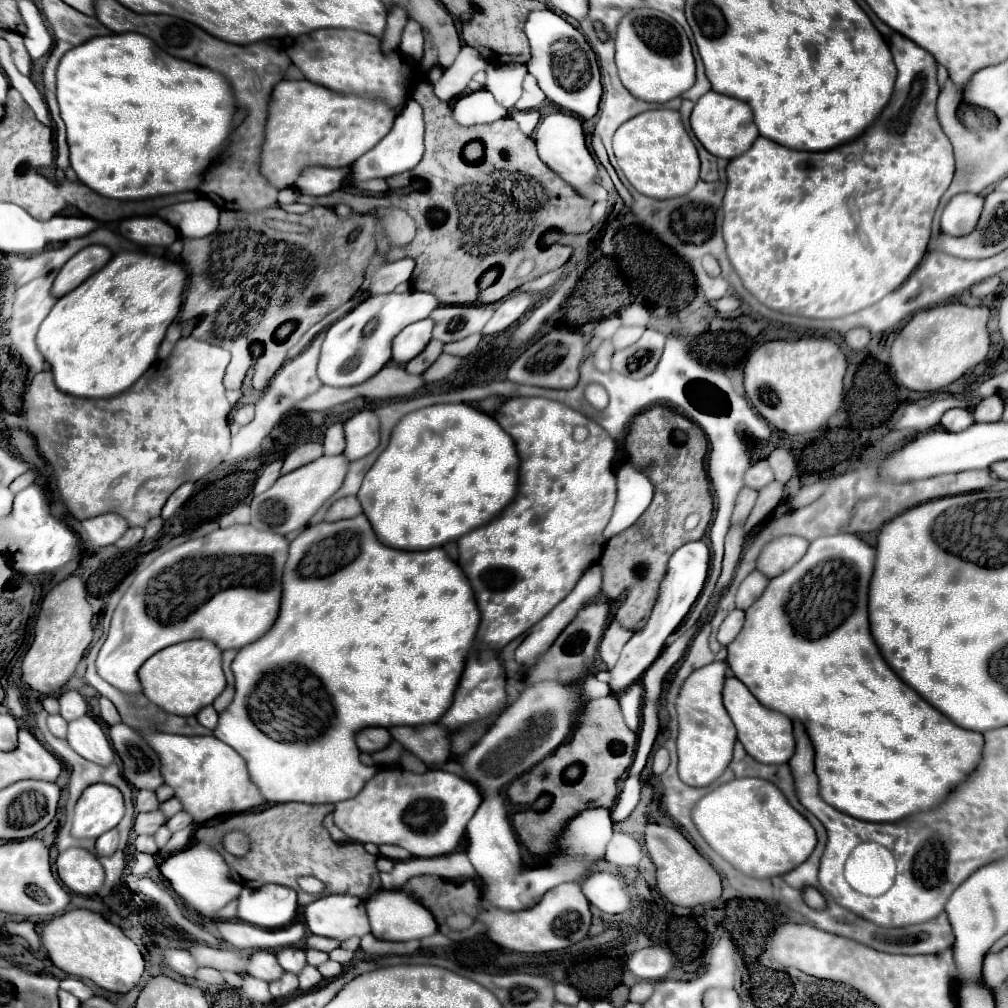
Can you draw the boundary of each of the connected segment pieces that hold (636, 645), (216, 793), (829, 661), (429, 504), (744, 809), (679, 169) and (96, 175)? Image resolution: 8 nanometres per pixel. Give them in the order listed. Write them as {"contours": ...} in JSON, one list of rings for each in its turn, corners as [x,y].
{"contours":[[[[704,541],[686,543],[670,557],[666,577],[660,585],[660,595],[658,595],[658,601],[654,605],[654,611],[652,611],[648,623],[644,625],[644,629],[640,629],[632,635],[632,639],[624,645],[616,667],[610,669],[612,679],[610,679],[608,685],[612,689],[612,695],[618,695],[630,683],[640,679],[640,675],[656,661],[656,657],[660,655],[660,651],[664,647],[666,637],[680,625],[680,621],[686,617],[692,603],[700,595],[700,591],[704,587],[704,581],[706,581],[706,575],[708,575],[708,559],[710,559],[710,549]]],[[[152,729],[140,731],[140,735],[148,739],[148,745],[158,755],[164,783],[176,791],[184,811],[194,815],[196,823],[210,821],[222,813],[242,813],[264,801],[258,787],[248,777],[246,761],[220,739],[170,735]]],[[[834,533],[832,537],[818,537],[810,543],[806,555],[786,573],[774,577],[762,597],[746,609],[746,623],[740,631],[740,635],[728,645],[728,665],[734,671],[734,675],[756,695],[764,707],[780,711],[788,715],[790,719],[800,719],[806,725],[806,731],[812,739],[814,751],[816,751],[816,775],[820,781],[820,795],[826,803],[832,803],[838,811],[844,811],[856,819],[872,821],[872,823],[894,823],[908,815],[936,809],[972,771],[976,771],[976,763],[980,763],[980,755],[984,749],[984,737],[976,731],[968,731],[962,727],[956,727],[946,715],[936,711],[928,701],[924,701],[916,691],[912,691],[884,661],[878,647],[874,645],[870,627],[868,627],[868,587],[872,579],[872,567],[876,561],[876,549],[870,547],[866,541],[862,541],[858,535],[852,533]]],[[[466,403],[432,405],[408,413],[394,427],[388,447],[366,473],[358,499],[384,545],[422,551],[456,541],[500,515],[516,497],[518,469],[516,445],[492,415]]],[[[744,777],[718,785],[696,803],[696,807],[692,809],[692,819],[700,835],[718,855],[722,855],[730,865],[734,865],[744,875],[756,879],[770,879],[796,869],[810,857],[810,853],[816,847],[816,831],[812,829],[812,825],[786,801],[782,791],[774,783],[764,779]]],[[[654,109],[632,117],[614,133],[612,149],[630,185],[646,197],[654,197],[654,199],[682,197],[698,181],[700,159],[694,143],[690,141],[680,121],[678,111]]],[[[122,33],[122,35],[106,35],[90,39],[88,43],[82,43],[80,47],[74,47],[64,55],[64,59],[58,65],[58,87],[56,97],[60,105],[60,115],[68,129],[68,145],[70,145],[70,163],[76,171],[78,179],[86,183],[90,189],[104,197],[120,199],[120,201],[134,201],[134,199],[148,199],[158,195],[172,195],[172,193],[184,193],[184,191],[198,191],[200,179],[204,179],[204,171],[220,159],[220,151],[228,147],[228,139],[234,131],[232,121],[236,115],[236,99],[232,95],[232,85],[224,75],[218,71],[188,63],[184,59],[176,59],[164,51],[160,51],[152,39],[140,35],[140,33]]]]}

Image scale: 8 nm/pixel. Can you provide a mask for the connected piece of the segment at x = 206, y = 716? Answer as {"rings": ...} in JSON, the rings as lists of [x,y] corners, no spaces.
{"rings":[[[212,705],[204,707],[196,717],[198,717],[198,721],[200,721],[204,727],[208,727],[208,729],[214,729],[216,723],[218,723],[218,713],[216,713],[216,709],[214,709]]]}

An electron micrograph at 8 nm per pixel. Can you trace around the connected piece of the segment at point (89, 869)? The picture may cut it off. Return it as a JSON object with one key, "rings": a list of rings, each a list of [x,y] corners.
{"rings":[[[68,849],[56,859],[62,883],[80,895],[96,895],[104,883],[104,869],[96,855],[86,849]]]}

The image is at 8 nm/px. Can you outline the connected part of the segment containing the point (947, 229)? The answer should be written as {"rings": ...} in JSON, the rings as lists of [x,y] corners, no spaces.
{"rings":[[[958,193],[950,199],[942,213],[942,231],[946,235],[968,235],[980,221],[980,209],[984,209],[984,197],[974,193]]]}

